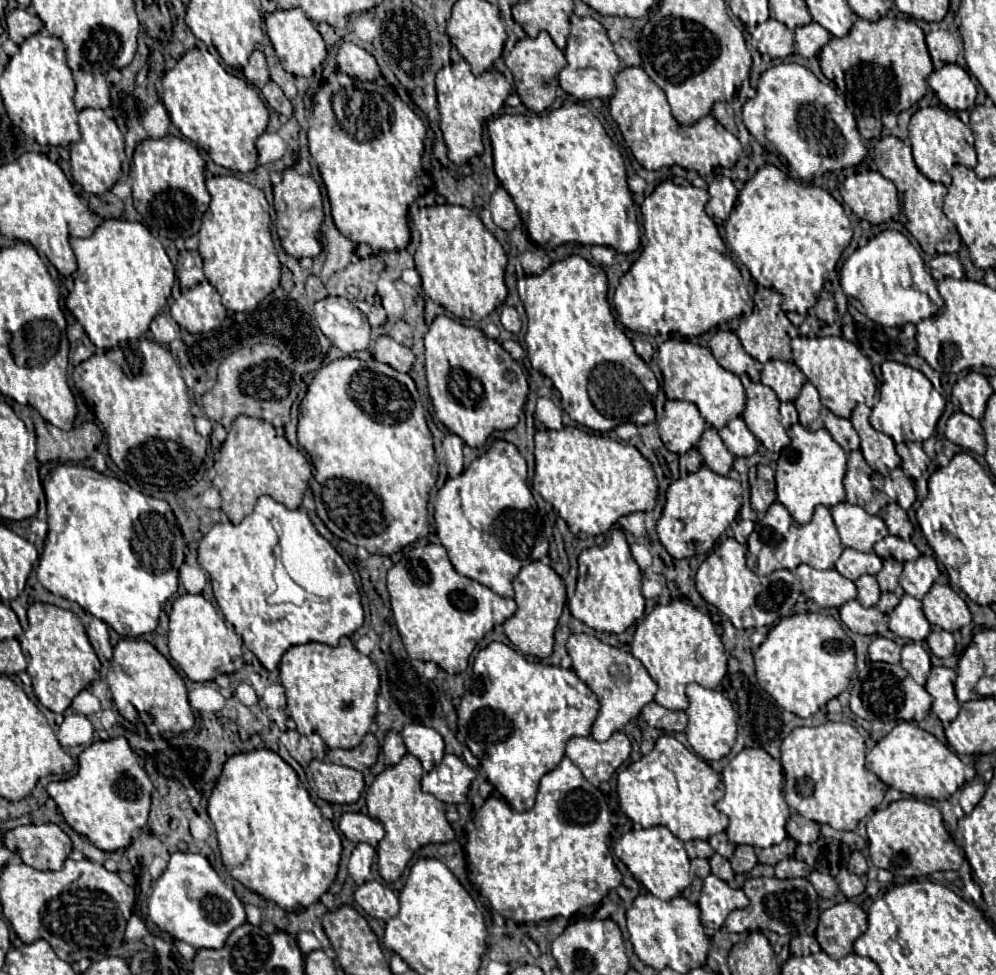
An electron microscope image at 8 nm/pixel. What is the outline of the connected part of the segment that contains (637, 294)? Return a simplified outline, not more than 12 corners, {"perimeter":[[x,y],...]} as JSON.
{"perimeter":[[660,183],[620,279],[626,329],[689,338],[749,294],[710,195]]}

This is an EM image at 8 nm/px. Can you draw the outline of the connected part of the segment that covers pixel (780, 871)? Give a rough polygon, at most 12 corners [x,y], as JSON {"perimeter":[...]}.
{"perimeter":[[798,859],[776,863],[776,877],[808,877],[810,867]]}

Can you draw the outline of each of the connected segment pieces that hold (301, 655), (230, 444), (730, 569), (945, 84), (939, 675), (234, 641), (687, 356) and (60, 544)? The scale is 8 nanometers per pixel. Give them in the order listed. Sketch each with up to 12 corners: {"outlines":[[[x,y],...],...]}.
{"outlines":[[[350,639],[290,647],[280,681],[300,735],[354,749],[378,667]],[[240,415],[214,463],[222,513],[258,497],[298,509],[310,461],[258,417]],[[722,539],[696,589],[736,629],[770,627],[792,613],[800,581],[764,577]],[[956,63],[926,81],[948,109],[974,107],[976,85]],[[932,667],[926,691],[932,711],[944,725],[956,719],[963,704],[954,695],[956,671]],[[202,595],[178,597],[168,647],[192,681],[244,665],[242,637]],[[702,345],[658,347],[668,399],[716,429],[744,413],[740,379]],[[78,463],[44,481],[36,569],[152,633],[186,543],[170,505]]]}

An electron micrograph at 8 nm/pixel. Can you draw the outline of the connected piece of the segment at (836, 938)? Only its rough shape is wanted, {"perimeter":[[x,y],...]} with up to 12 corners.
{"perimeter":[[844,901],[820,913],[816,939],[842,959],[866,927],[864,909]]}

